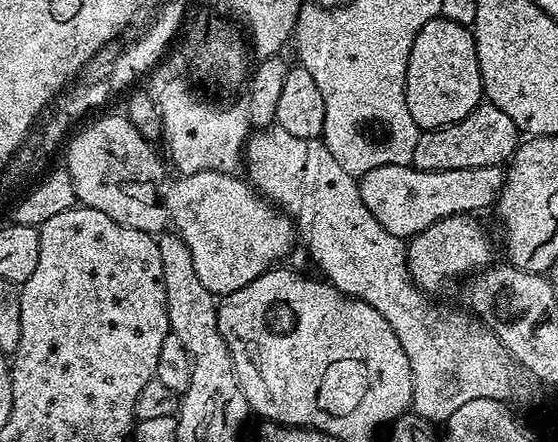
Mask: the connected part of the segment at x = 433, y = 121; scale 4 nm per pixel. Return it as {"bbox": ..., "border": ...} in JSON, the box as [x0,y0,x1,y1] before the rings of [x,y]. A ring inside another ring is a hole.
{"bbox":[406,17,483,131],"border":[[[441,17],[428,21],[428,25],[424,25],[420,33],[416,33],[416,41],[412,41],[412,53],[408,57],[406,104],[412,121],[416,121],[416,125],[422,131],[436,131],[440,127],[459,123],[464,117],[468,117],[468,113],[475,111],[483,99],[482,74],[473,30]]]}

